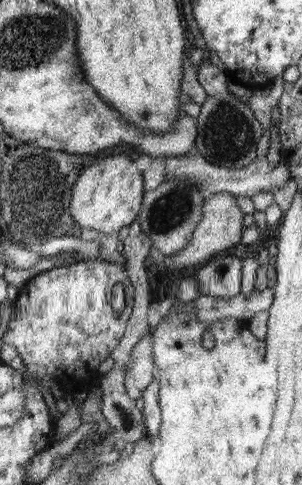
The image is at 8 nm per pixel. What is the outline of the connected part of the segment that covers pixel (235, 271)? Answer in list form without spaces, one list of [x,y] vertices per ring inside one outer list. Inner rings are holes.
[[[237,256],[219,257],[209,262],[195,276],[203,296],[235,297],[242,288],[242,259]]]

